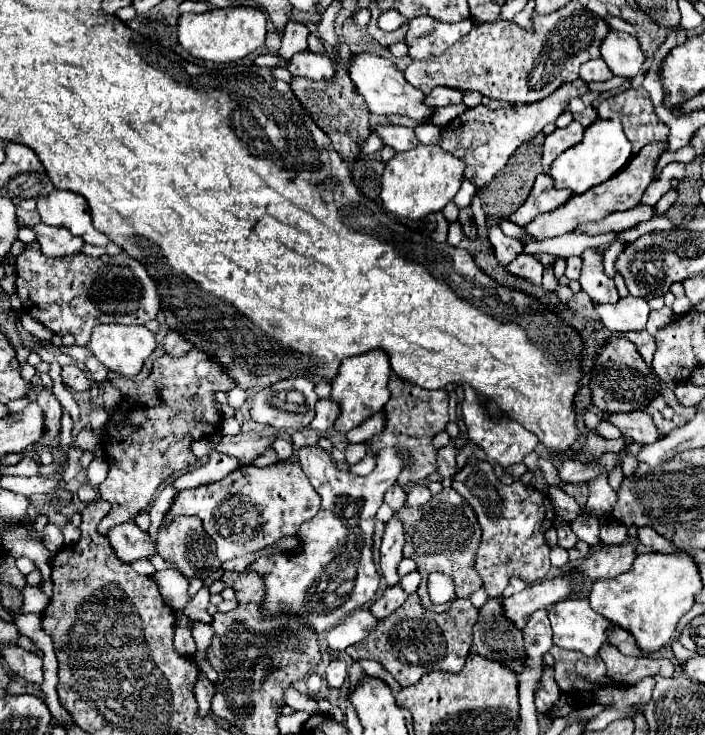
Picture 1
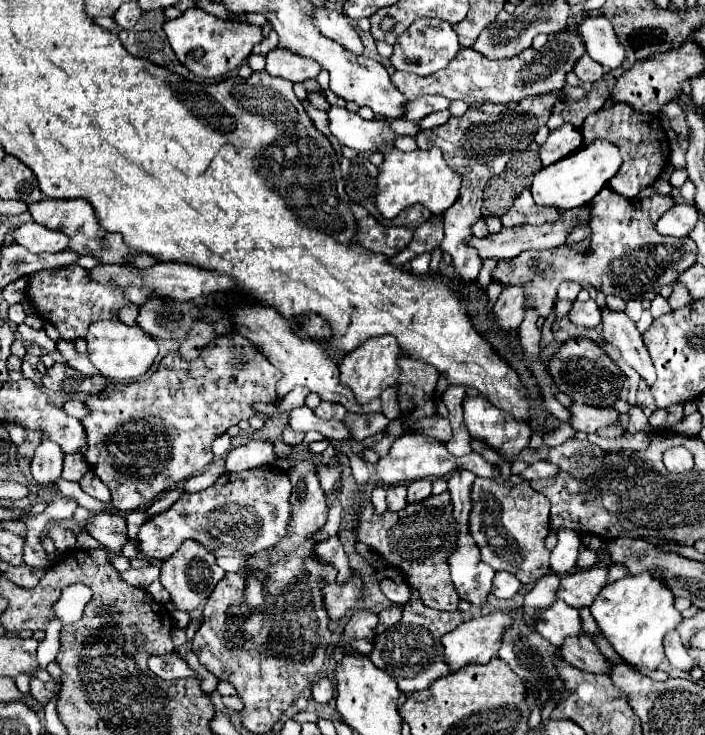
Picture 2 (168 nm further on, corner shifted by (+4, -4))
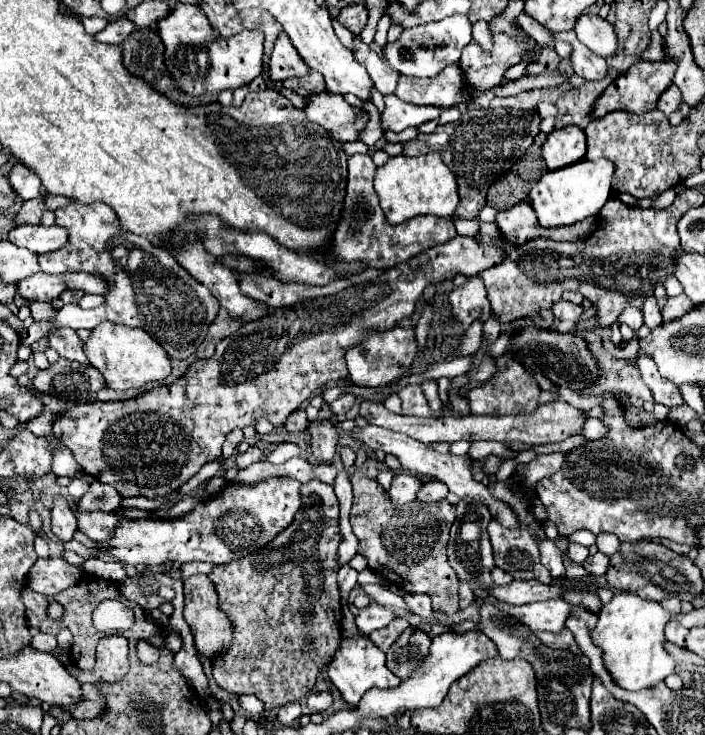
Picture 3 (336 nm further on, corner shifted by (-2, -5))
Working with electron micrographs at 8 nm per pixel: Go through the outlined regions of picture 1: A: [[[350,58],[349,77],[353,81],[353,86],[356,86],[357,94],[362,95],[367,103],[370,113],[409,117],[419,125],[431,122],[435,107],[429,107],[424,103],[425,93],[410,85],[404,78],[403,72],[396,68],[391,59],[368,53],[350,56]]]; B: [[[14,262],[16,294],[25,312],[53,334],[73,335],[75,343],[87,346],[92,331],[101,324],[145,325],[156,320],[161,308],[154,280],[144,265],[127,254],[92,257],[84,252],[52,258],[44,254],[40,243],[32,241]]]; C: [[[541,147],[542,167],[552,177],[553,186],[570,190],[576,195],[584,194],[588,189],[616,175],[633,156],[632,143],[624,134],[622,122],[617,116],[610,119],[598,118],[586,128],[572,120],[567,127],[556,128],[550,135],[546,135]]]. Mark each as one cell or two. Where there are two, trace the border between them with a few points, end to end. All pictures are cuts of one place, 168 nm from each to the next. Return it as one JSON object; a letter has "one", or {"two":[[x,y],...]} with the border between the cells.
{"A":"one","B":"one","C":{"two":[[584,128],[581,139],[562,152],[546,171]]}}

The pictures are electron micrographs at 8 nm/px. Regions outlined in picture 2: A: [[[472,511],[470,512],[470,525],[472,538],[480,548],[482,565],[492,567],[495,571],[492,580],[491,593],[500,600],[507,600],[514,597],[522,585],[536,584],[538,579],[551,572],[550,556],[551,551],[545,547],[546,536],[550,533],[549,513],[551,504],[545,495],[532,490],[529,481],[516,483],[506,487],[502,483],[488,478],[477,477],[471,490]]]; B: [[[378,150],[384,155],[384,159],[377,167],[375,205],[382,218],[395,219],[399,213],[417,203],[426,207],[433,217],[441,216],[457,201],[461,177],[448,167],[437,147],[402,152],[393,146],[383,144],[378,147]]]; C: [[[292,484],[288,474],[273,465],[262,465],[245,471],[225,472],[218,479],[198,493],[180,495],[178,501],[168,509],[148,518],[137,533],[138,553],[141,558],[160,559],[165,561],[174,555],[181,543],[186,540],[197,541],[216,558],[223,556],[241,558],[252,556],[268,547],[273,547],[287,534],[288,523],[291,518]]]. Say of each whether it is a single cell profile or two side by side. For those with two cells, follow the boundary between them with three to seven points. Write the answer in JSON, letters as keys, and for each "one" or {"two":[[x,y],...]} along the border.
{"A":{"two":[[495,572],[497,570],[506,570],[513,574],[522,584]]},"B":"one","C":"one"}

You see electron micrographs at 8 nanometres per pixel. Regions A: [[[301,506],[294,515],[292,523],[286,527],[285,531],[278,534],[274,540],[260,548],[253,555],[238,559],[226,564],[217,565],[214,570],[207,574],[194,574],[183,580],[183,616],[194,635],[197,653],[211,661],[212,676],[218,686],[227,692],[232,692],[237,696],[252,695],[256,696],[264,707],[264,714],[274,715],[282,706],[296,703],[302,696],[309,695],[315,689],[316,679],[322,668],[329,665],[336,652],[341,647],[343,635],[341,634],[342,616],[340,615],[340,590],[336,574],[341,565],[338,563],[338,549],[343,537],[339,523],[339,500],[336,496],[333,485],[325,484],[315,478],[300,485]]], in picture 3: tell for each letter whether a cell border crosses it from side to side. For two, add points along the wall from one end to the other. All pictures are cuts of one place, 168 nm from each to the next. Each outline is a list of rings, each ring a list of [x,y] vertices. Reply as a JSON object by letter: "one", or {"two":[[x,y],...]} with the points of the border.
{"A":{"two":[[207,575],[216,590],[217,606],[230,622],[232,629],[230,640],[210,660]]}}

